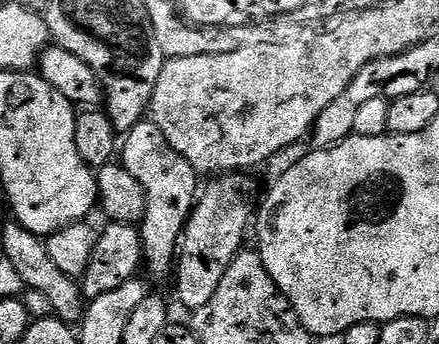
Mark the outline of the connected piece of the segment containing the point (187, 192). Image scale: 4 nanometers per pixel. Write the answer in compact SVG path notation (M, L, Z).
M143 119L136 122L131 129L125 130L124 137L126 142L120 145L120 163L132 171L140 187L144 187L146 196L146 214L140 226L144 269L158 281L166 276L167 280L176 265L182 230L186 228L186 220L200 196L200 175L192 163L188 163L188 159L184 159L168 139L164 139L164 131L160 131L153 121Z

